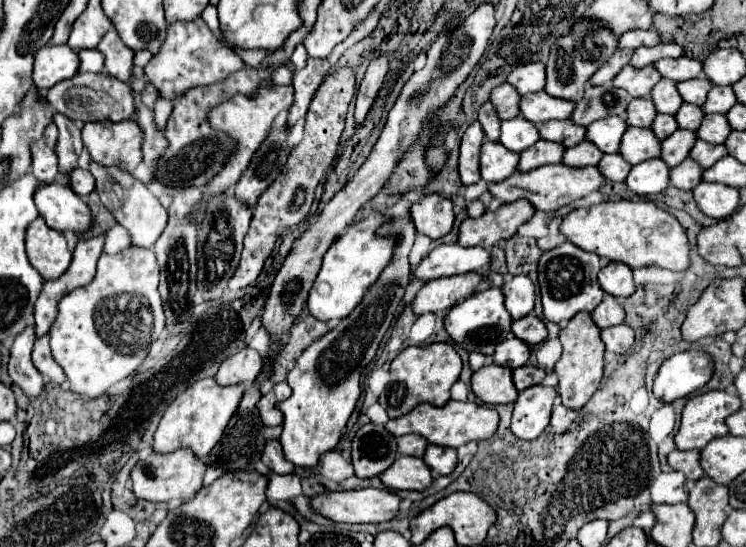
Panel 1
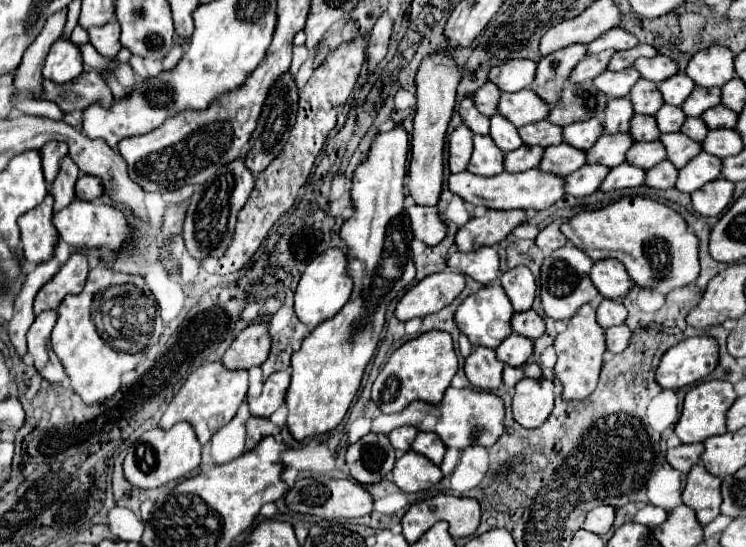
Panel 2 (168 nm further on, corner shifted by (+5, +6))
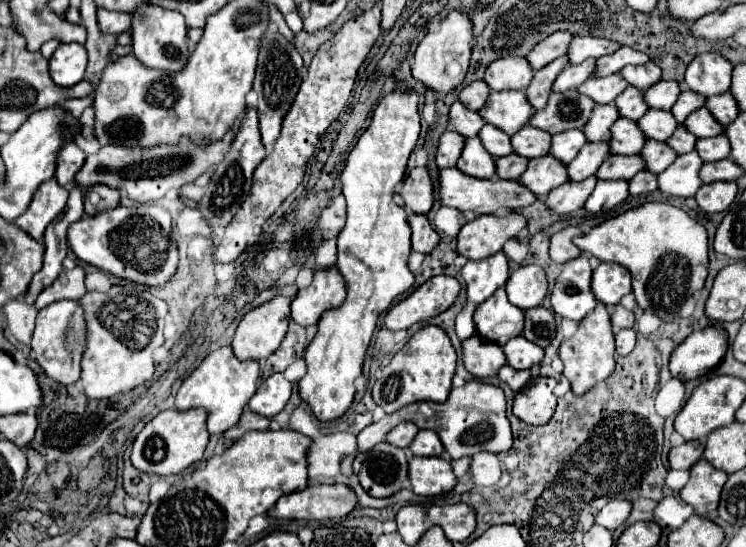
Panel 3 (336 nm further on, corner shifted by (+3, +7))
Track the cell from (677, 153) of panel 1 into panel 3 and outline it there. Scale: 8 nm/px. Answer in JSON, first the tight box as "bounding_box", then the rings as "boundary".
{"bounding_box":[595,154,643,180],"boundary":[[[639,154],[635,156],[607,156],[595,172],[597,180],[631,180],[643,168]]]}

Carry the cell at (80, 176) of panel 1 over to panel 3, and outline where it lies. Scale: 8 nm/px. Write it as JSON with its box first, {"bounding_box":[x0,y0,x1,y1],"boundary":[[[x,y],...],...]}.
{"bounding_box":[85,184,119,216],"boundary":[[[103,184],[87,188],[85,194],[85,212],[87,216],[97,216],[101,212],[107,212],[111,208],[119,206],[119,190],[105,188]]]}

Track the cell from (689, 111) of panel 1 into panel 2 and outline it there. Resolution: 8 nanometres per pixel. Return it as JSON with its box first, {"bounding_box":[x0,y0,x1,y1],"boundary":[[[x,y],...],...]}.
{"bounding_box":[657,105,685,133],"boundary":[[[663,105],[657,115],[657,125],[659,125],[659,131],[661,133],[675,133],[681,129],[683,121],[685,121],[685,113],[681,113],[679,107],[673,107],[673,105]]]}

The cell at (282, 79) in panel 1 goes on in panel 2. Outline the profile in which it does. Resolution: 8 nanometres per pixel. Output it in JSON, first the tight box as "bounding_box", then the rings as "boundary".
{"bounding_box":[289,45,309,76],"boundary":[[[294,45],[292,54],[293,55],[289,72],[295,76],[299,71],[300,67],[302,66],[302,64],[307,60],[309,56],[309,51],[308,49],[306,49],[305,45],[303,46]]]}

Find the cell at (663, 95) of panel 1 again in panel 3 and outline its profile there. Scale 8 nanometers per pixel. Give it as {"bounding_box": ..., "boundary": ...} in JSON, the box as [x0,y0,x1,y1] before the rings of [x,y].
{"bounding_box":[615,86,649,120],"boundary":[[[627,86],[617,98],[615,98],[615,106],[619,110],[621,118],[629,118],[629,120],[639,120],[649,108],[647,104],[643,104],[643,92]]]}

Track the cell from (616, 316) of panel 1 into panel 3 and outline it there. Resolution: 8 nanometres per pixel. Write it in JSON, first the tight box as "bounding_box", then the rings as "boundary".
{"bounding_box":[611,304,635,330],"boundary":[[[617,304],[615,308],[611,308],[611,322],[615,330],[623,330],[623,328],[633,328],[635,324],[635,316],[631,310],[625,310],[621,304]]]}

